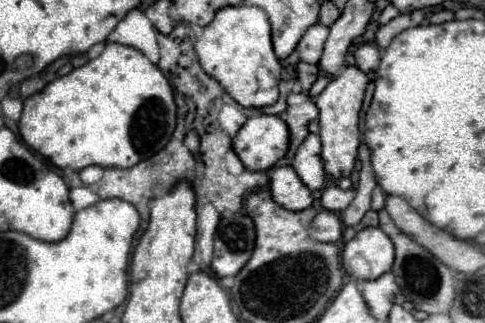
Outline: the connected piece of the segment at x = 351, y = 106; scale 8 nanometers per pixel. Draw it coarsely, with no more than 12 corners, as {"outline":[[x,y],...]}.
{"outline":[[346,67],[316,97],[322,163],[350,177],[368,77]]}

